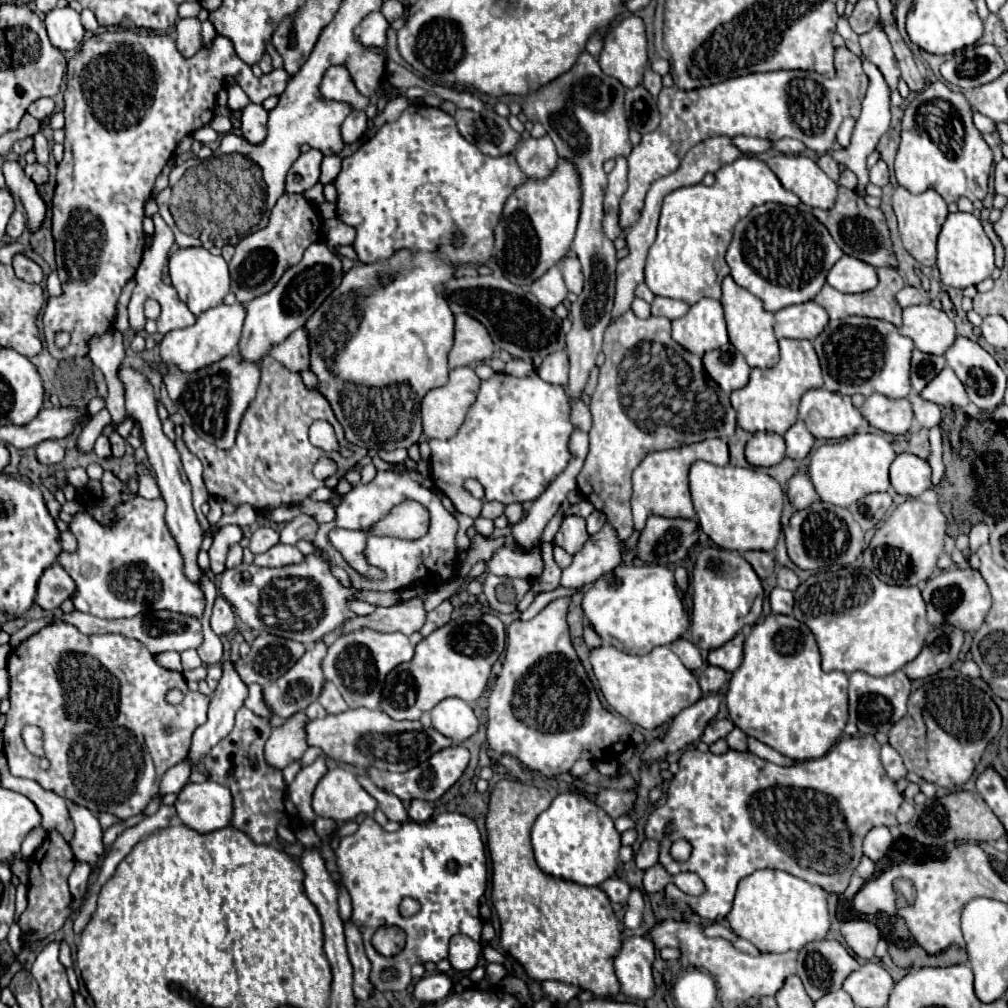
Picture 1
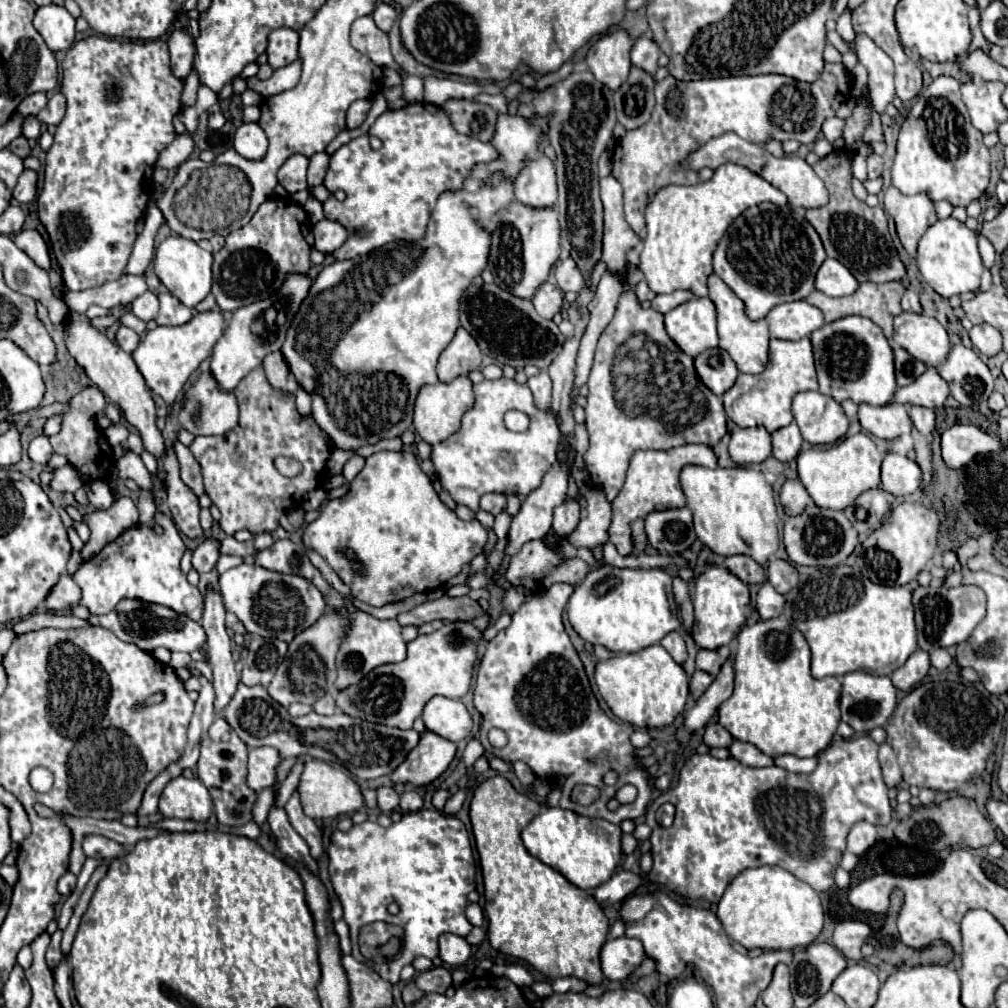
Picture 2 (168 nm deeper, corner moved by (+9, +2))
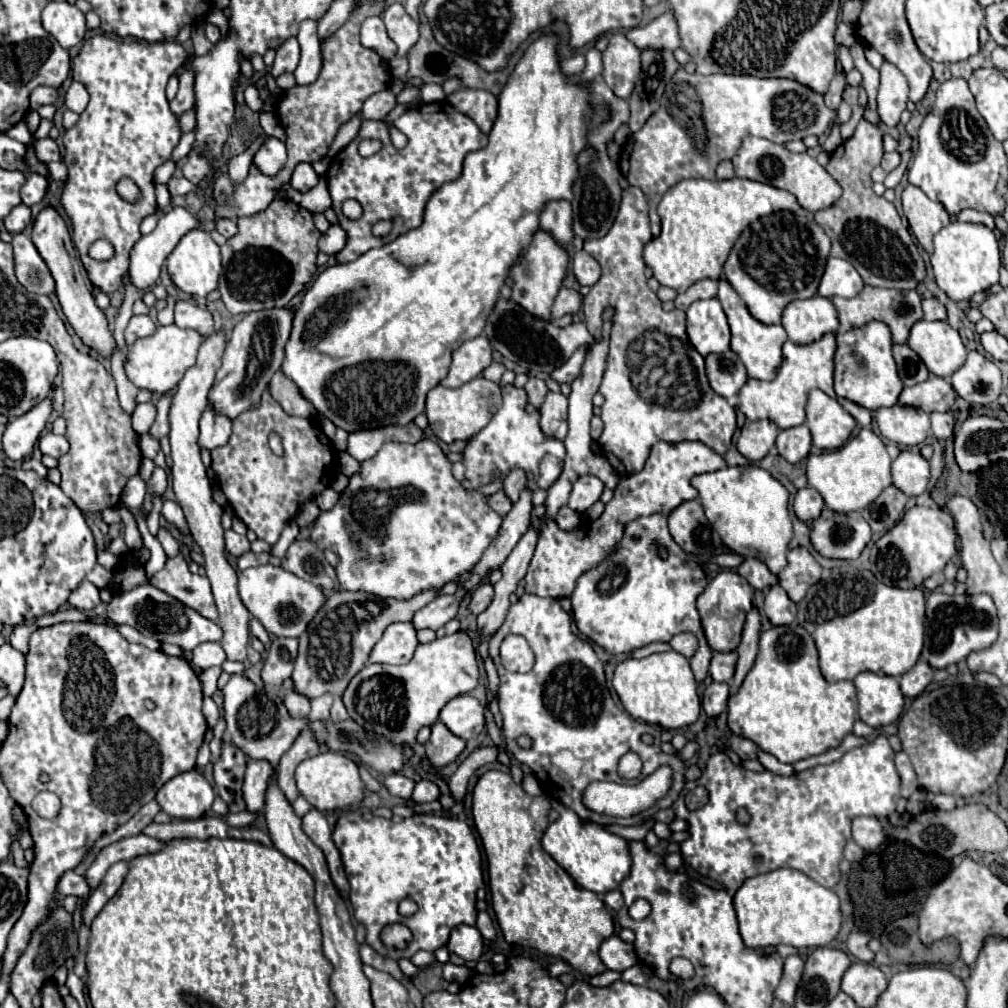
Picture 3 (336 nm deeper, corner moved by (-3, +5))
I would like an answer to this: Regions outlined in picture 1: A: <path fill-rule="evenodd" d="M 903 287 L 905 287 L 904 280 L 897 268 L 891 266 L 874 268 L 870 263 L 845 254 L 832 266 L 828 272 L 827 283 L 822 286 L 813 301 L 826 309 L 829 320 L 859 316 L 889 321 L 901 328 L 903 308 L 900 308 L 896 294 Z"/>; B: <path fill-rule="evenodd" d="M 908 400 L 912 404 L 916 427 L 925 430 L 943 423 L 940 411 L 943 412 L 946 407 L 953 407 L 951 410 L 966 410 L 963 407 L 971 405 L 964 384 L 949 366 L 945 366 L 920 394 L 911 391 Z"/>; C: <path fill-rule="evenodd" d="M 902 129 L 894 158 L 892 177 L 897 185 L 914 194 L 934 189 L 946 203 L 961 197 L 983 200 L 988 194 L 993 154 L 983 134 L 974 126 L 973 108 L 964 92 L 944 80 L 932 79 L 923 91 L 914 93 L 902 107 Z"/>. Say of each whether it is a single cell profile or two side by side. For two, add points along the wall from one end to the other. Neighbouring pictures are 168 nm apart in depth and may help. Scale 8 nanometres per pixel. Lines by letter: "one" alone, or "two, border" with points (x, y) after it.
A: two, border (877, 268), (878, 282), (870, 290), (852, 293), (842, 292), (827, 283)
B: two, border (920, 394), (927, 400), (935, 402), (942, 409)
C: one

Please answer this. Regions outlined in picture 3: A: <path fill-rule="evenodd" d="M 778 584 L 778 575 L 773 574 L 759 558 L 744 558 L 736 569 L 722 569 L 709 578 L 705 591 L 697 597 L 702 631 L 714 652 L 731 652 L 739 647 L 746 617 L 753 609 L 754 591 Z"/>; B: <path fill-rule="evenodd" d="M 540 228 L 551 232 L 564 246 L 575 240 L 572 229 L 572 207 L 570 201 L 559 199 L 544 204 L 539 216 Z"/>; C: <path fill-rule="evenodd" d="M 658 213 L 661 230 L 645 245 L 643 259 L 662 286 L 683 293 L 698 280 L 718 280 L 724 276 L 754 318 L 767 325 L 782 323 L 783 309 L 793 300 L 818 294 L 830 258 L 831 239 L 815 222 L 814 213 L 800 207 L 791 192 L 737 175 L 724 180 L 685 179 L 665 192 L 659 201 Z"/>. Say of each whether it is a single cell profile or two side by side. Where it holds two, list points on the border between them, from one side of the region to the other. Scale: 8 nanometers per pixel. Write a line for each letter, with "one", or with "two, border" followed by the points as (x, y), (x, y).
A: two, border (736, 569), (745, 580), (754, 590)
B: one
C: two, border (800, 208), (794, 211), (778, 209), (756, 218), (735, 240), (722, 266), (723, 275)

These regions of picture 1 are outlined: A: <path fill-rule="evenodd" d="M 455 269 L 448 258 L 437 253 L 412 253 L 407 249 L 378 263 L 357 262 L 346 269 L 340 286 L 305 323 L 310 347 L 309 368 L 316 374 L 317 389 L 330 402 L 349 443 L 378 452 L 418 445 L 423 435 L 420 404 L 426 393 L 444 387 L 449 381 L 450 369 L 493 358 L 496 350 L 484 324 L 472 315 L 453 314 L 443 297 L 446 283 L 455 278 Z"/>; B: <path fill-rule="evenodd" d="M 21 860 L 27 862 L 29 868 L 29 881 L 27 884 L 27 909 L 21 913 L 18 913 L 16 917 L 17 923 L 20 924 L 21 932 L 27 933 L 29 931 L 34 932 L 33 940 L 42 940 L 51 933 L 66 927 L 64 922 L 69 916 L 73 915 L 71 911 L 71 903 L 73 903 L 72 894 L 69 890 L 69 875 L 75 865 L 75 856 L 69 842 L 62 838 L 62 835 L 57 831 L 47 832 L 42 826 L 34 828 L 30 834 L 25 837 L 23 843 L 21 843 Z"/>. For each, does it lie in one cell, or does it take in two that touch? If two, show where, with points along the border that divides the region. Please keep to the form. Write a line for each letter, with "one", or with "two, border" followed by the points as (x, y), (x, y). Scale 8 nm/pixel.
A: two, border (455, 314), (453, 341), (446, 357), (450, 368)
B: two, border (47, 832), (37, 847), (27, 862)

